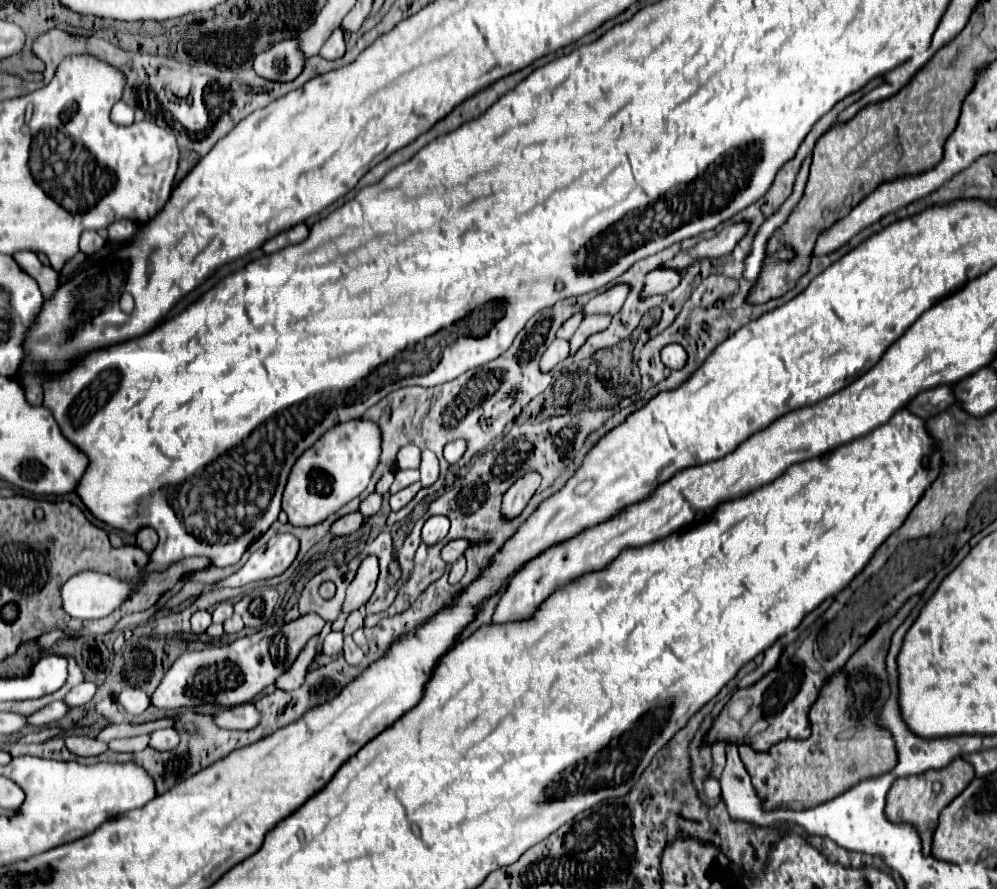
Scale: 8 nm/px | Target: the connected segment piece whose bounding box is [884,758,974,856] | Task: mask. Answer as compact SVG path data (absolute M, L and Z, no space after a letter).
M954 758L948 766L944 766L940 770L928 770L924 774L896 778L888 792L884 812L886 812L888 820L892 820L892 822L914 824L922 838L922 852L928 856L928 854L932 854L932 836L938 826L940 812L972 782L972 778L974 778L974 768L970 762L966 762L962 758Z

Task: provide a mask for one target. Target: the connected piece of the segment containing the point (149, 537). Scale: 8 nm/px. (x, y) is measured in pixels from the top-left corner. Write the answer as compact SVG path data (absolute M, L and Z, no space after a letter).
M144 528L142 532L136 534L136 546L144 552L152 552L158 544L158 534L152 528Z

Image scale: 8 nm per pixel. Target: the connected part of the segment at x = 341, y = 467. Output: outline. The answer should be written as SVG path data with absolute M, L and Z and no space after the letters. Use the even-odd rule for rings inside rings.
M348 420L330 428L322 440L318 440L312 448L308 448L294 464L288 484L282 498L282 510L288 514L288 522L292 526L310 528L324 522L330 514L336 514L344 504L360 496L376 466L382 452L382 430L372 420ZM312 472L324 476L324 480L316 480Z

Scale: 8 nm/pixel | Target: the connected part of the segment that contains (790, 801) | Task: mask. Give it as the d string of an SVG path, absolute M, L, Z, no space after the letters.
M912 596L886 624L878 626L870 638L850 656L844 668L834 672L834 676L824 682L816 702L808 712L812 728L812 736L808 740L788 738L770 746L766 752L756 752L748 744L740 746L740 758L766 808L810 808L842 794L852 784L870 776L884 774L898 764L894 738L886 728L878 724L878 720L882 704L890 696L886 672L890 638L916 606L918 598L920 596Z

